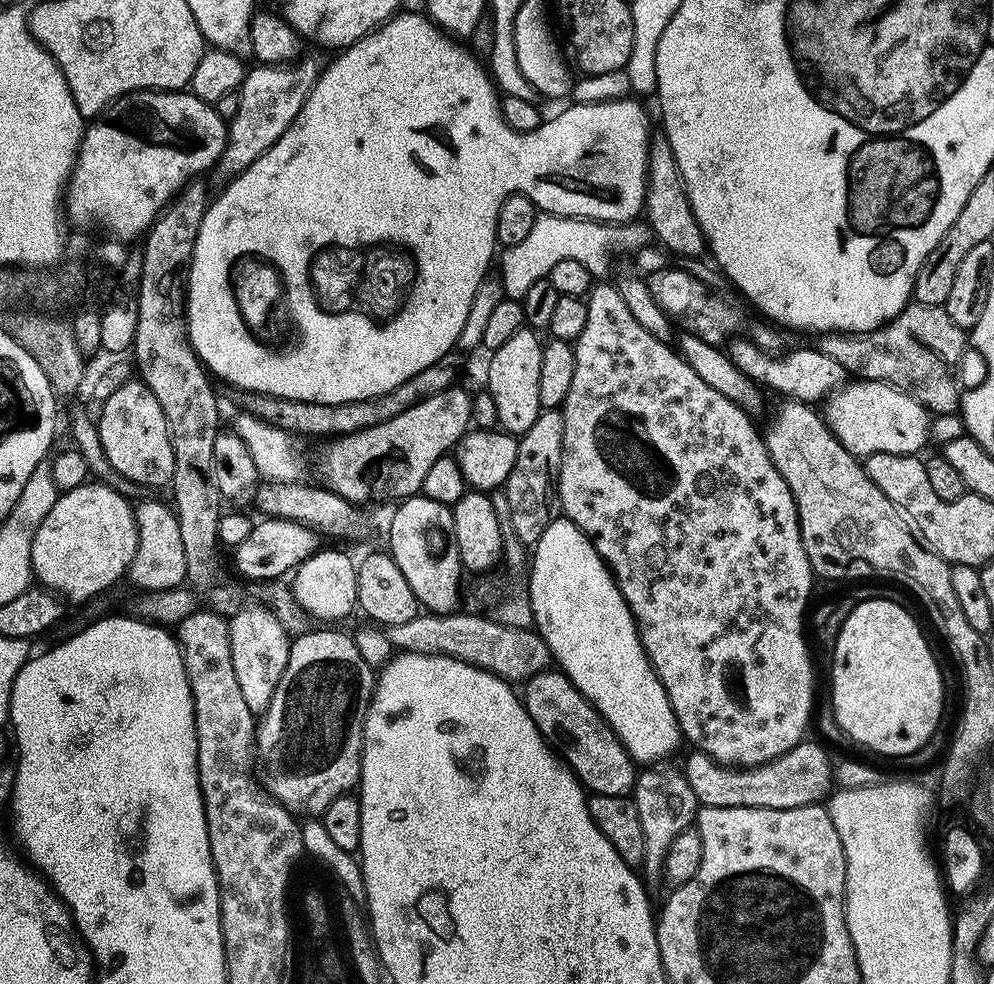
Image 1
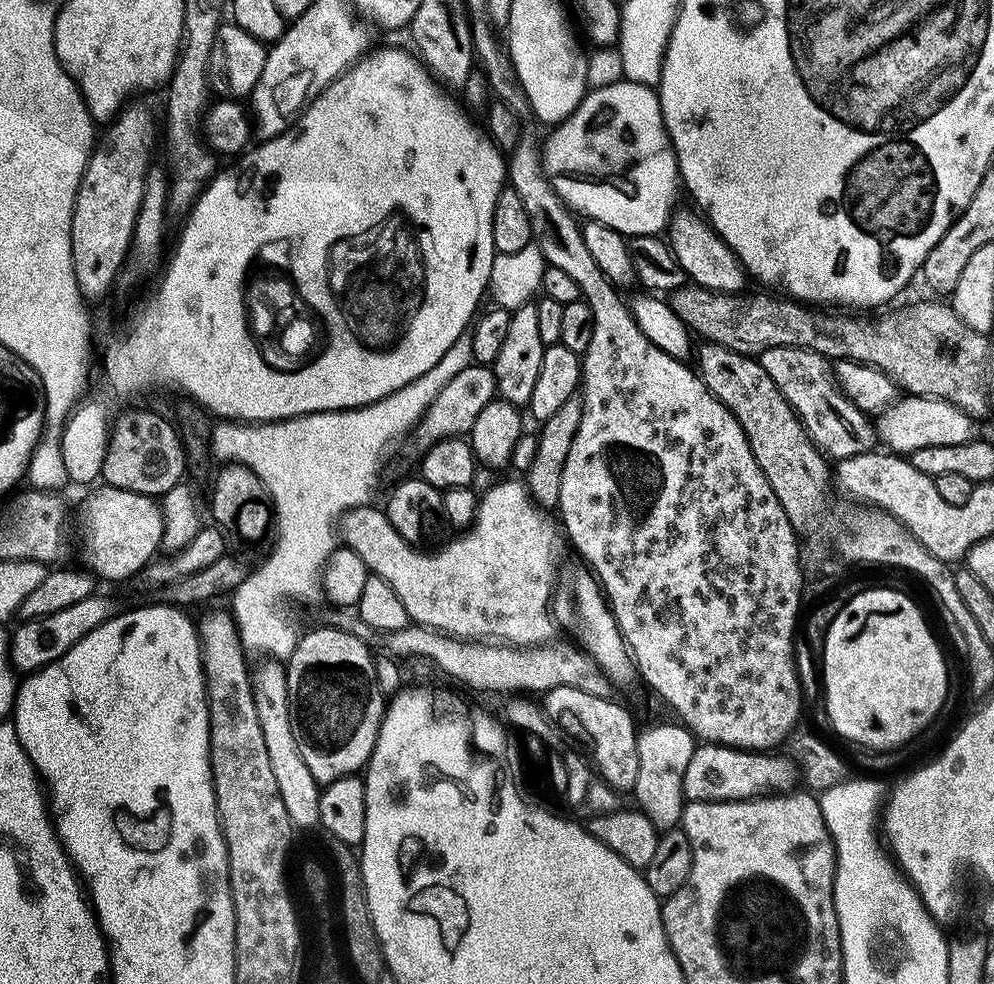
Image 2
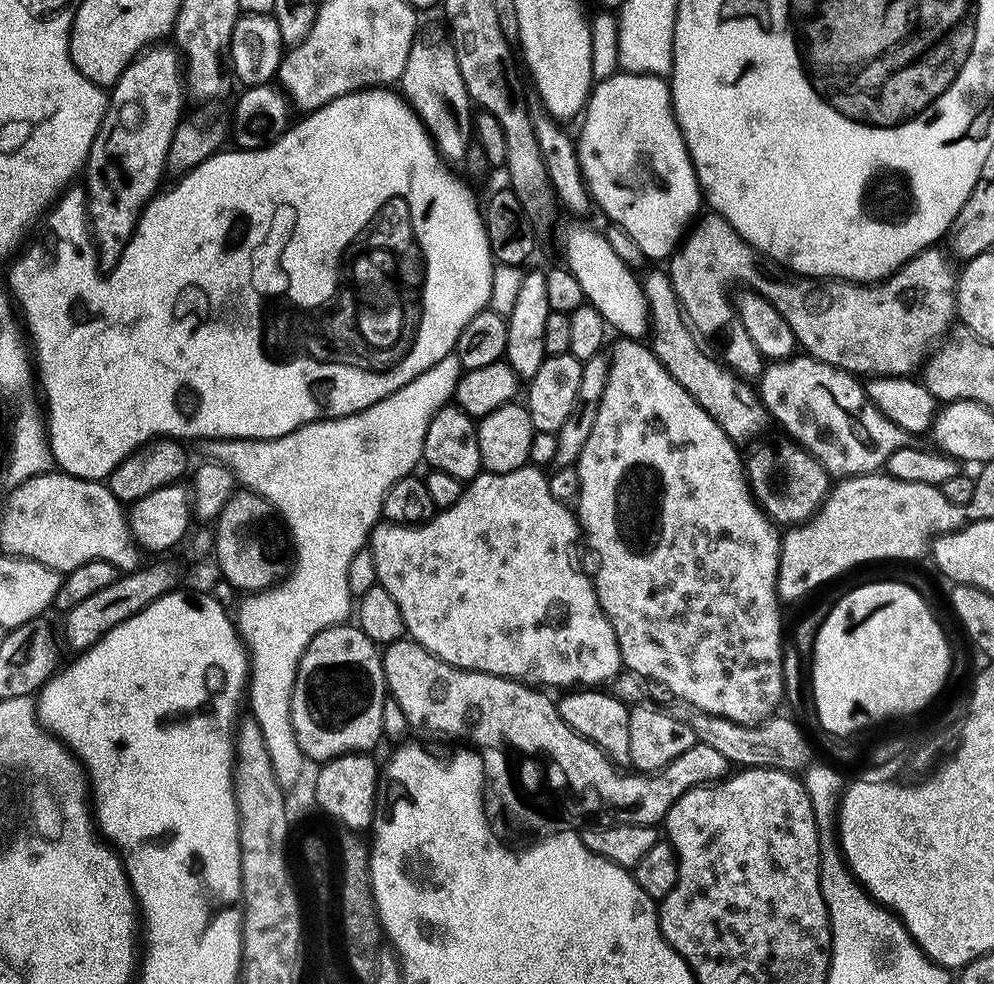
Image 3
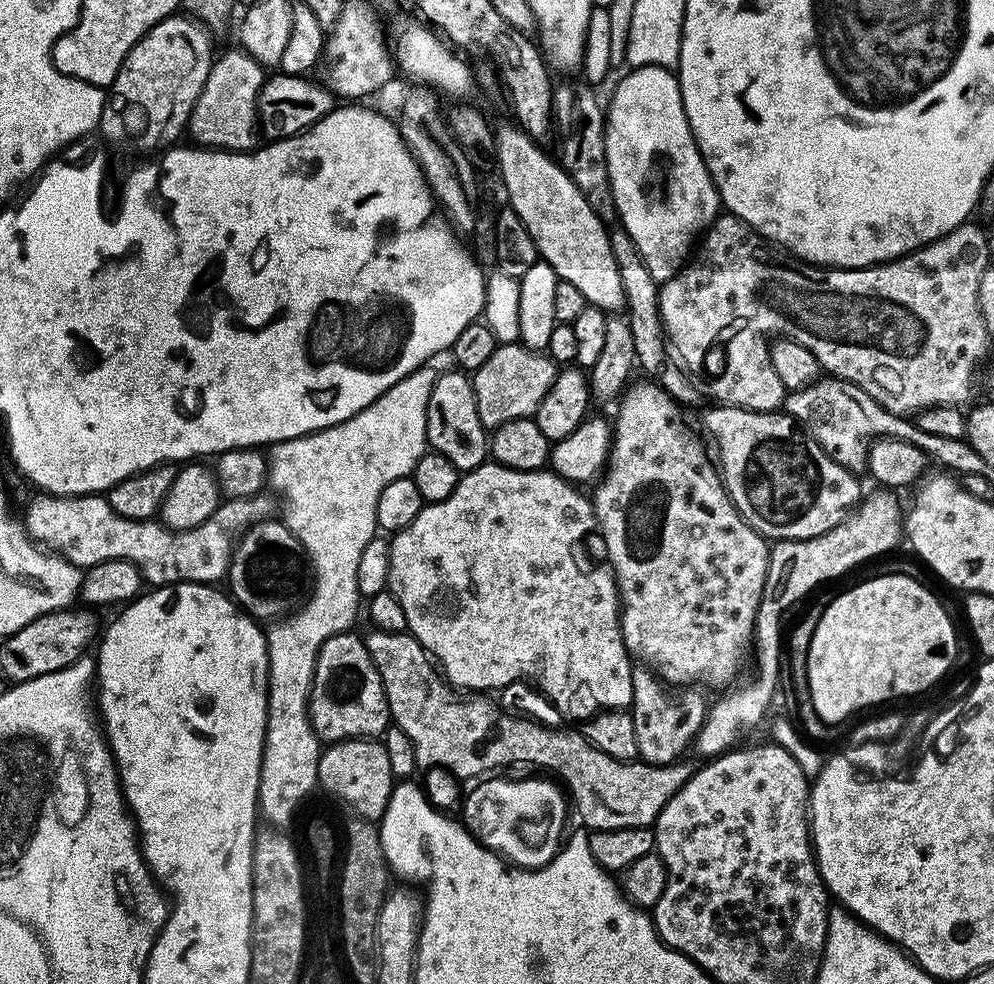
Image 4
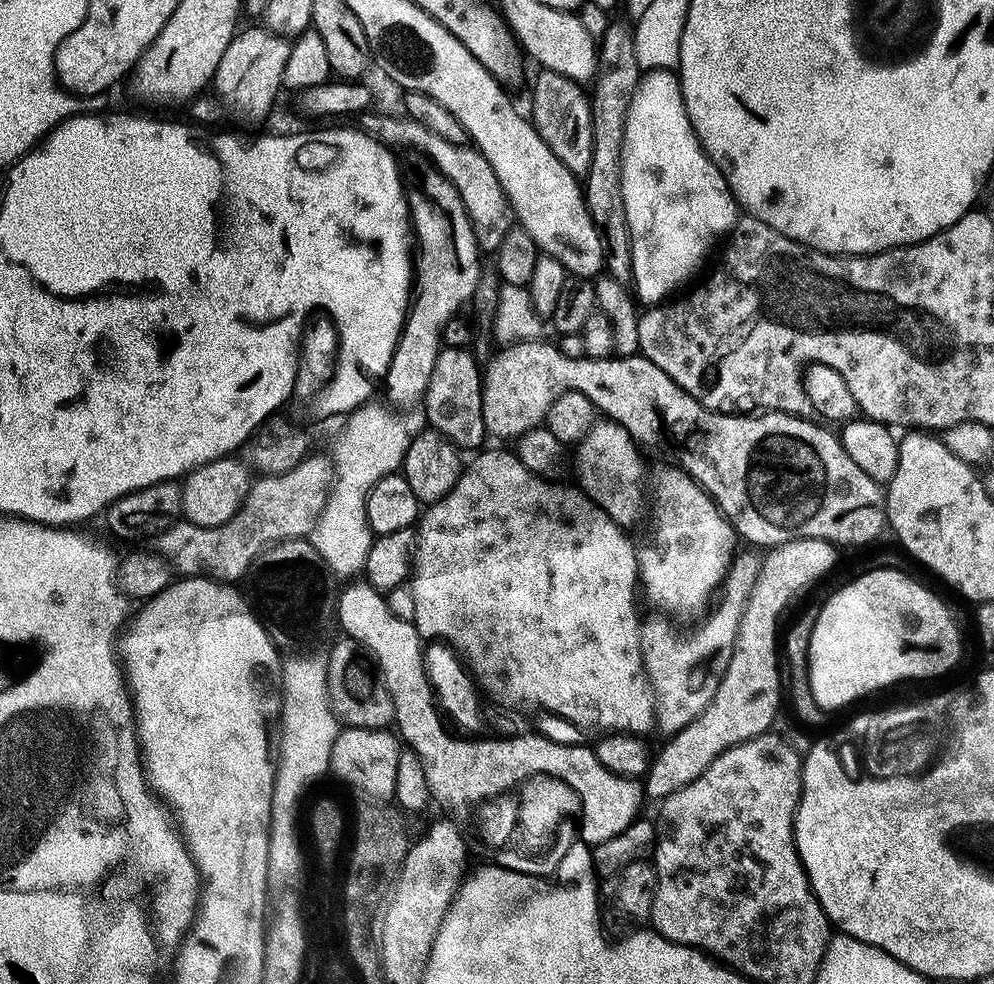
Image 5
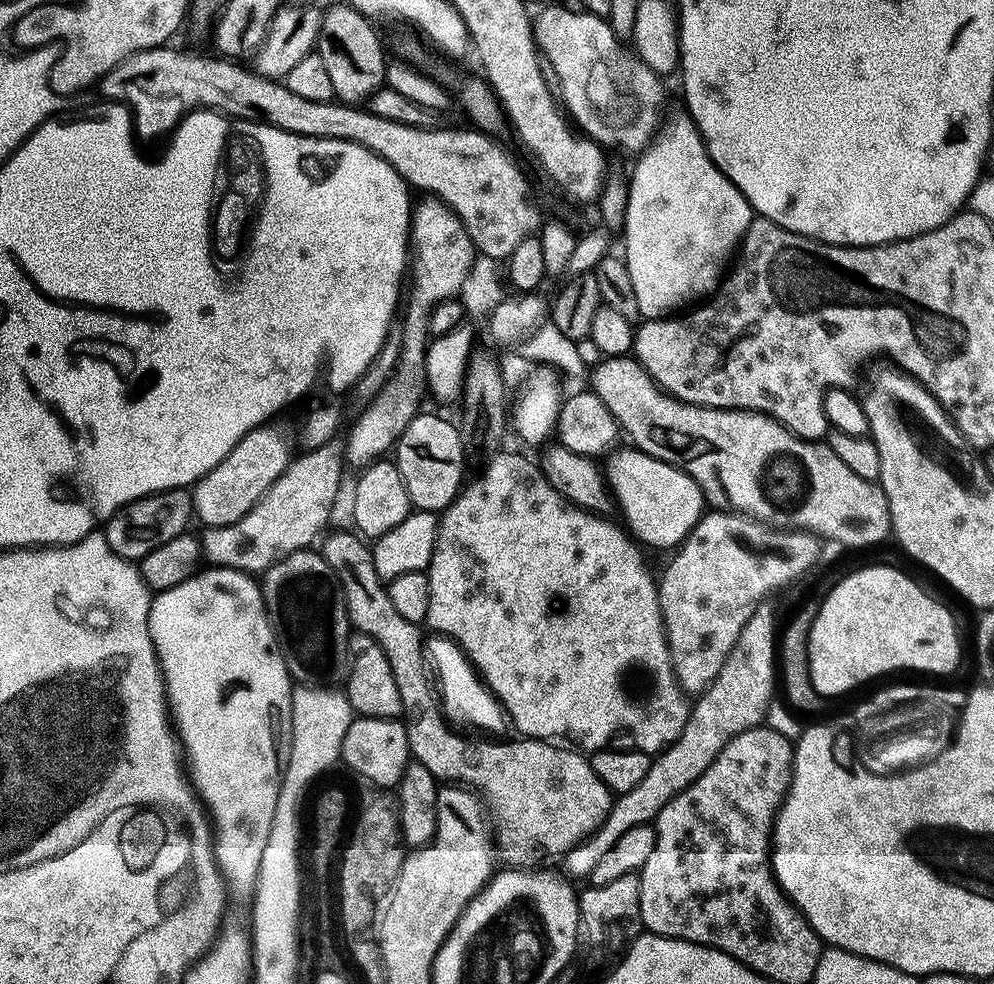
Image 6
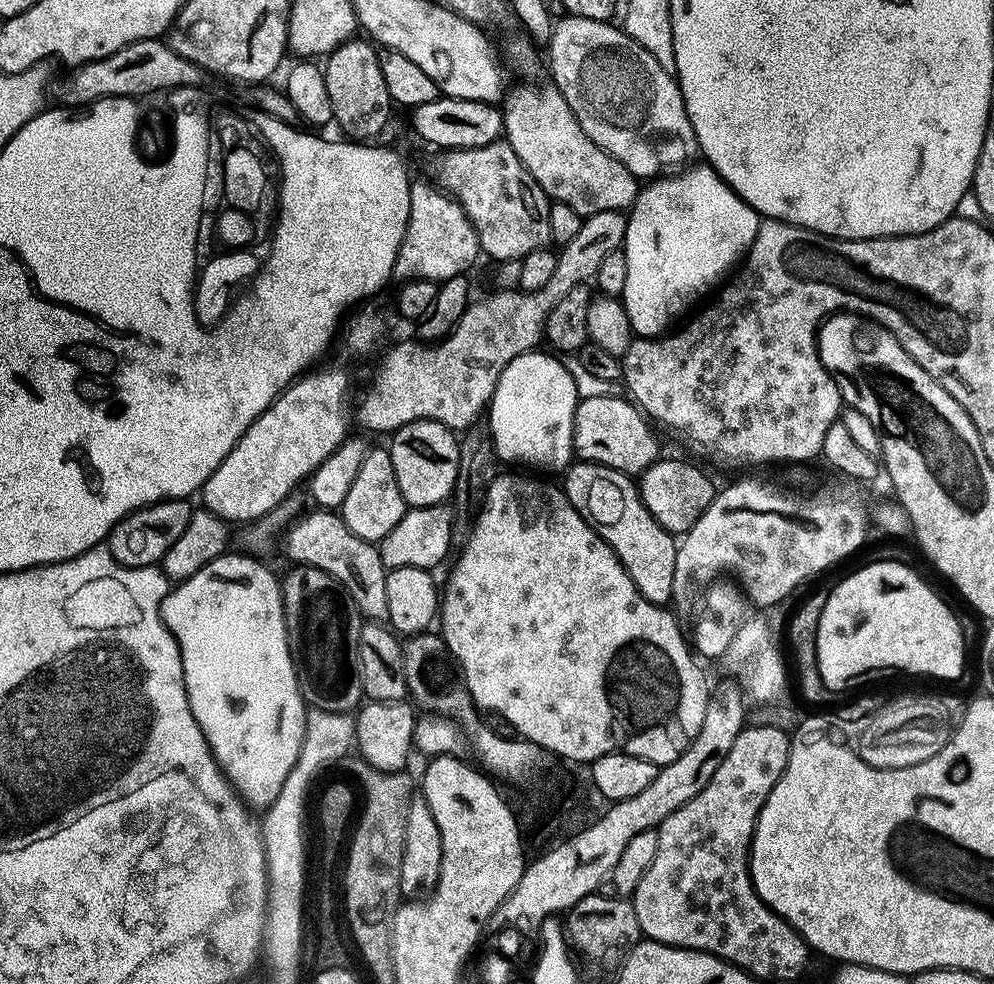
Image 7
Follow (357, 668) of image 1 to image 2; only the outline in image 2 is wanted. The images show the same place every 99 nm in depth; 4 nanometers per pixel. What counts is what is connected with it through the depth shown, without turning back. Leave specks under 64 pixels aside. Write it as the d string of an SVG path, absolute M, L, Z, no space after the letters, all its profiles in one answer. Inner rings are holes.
M320 626L297 639L296 649L287 657L286 671L294 742L298 742L298 754L302 754L310 774L321 786L343 776L357 775L372 757L386 707L386 697L378 686L373 649L342 630Z

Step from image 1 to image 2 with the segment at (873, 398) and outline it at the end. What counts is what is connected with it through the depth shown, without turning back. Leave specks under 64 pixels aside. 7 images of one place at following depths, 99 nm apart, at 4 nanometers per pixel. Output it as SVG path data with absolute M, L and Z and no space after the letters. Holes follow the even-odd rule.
M905 395L879 413L875 417L874 425L879 443L885 449L896 454L911 454L914 450L922 450L922 446L954 446L968 443L974 436L972 420L968 414L965 409L957 408L949 400Z

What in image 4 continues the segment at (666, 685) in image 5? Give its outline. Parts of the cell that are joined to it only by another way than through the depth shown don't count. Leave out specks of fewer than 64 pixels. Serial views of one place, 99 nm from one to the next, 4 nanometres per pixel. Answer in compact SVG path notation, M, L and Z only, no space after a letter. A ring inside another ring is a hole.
M633 667L630 715L634 722L634 738L638 742L638 756L643 763L671 764L679 761L687 748L689 751L706 715L704 696L696 688L699 687L669 686L651 667Z

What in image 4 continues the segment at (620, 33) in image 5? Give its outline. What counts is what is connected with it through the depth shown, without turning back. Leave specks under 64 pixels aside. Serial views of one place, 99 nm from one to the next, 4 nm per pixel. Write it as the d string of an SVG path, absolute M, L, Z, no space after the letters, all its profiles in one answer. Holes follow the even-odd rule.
M623 226L613 227L608 233L608 241L614 254L614 262L618 266L618 278L622 278L626 316L632 326L639 363L641 365L649 364L650 367L656 368L659 366L664 352L666 356L666 340L660 327L658 281L650 274L650 270L646 270L646 262L638 254L630 234Z

